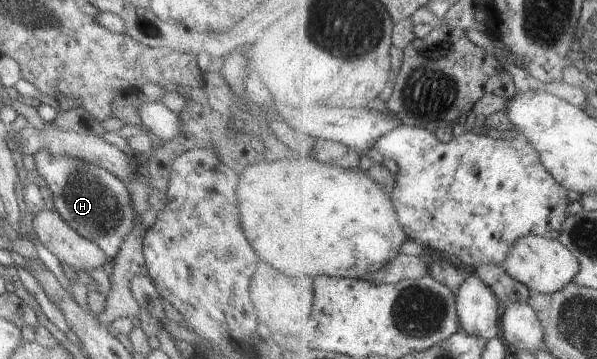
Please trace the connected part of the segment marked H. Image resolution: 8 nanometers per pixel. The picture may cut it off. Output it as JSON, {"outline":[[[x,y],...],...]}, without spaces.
{"outline":[[[47,150],[32,154],[35,172],[53,196],[53,210],[73,231],[95,243],[111,261],[123,238],[131,231],[134,213],[124,181],[79,157],[53,155]]]}

